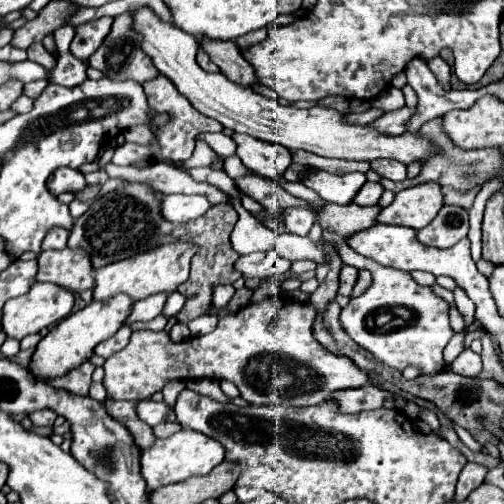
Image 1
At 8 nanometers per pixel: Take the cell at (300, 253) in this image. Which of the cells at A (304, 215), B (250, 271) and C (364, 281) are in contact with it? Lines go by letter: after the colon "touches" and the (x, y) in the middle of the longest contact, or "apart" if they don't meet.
A: touches (297, 234)
B: touches (281, 256)
C: apart

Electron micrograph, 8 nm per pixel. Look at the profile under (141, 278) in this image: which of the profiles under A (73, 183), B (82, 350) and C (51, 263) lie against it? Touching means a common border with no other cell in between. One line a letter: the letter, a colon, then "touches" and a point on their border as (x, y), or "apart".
A: apart
B: touches (114, 295)
C: touches (94, 279)

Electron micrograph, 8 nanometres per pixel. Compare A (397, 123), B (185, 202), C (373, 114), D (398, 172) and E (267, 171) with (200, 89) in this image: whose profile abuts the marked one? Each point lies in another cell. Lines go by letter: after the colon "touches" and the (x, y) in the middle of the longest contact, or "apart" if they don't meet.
A: touches (385, 133)
B: apart
C: touches (353, 122)
D: touches (391, 159)
E: touches (263, 140)

